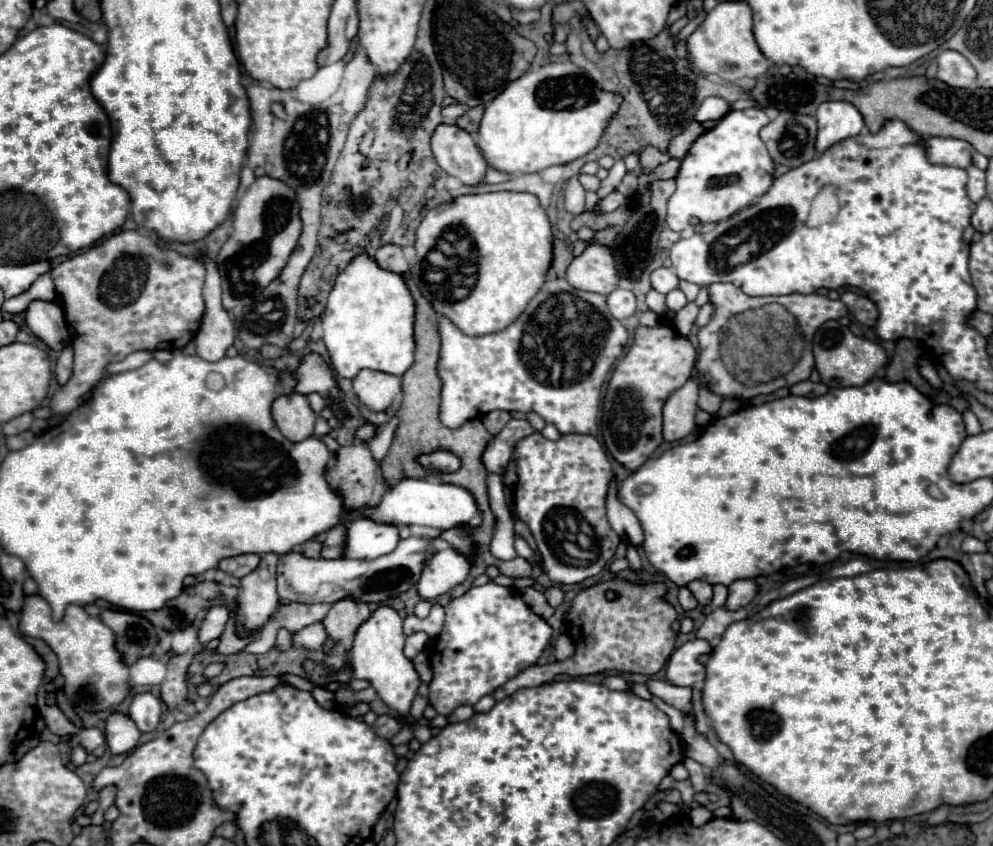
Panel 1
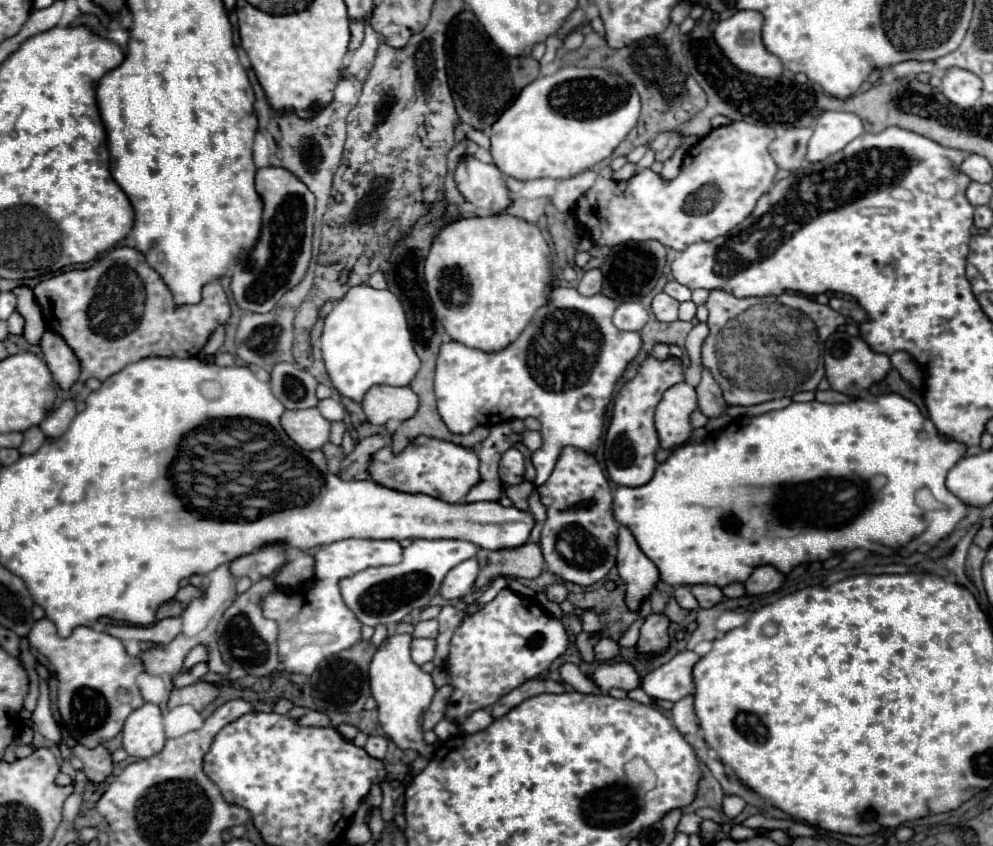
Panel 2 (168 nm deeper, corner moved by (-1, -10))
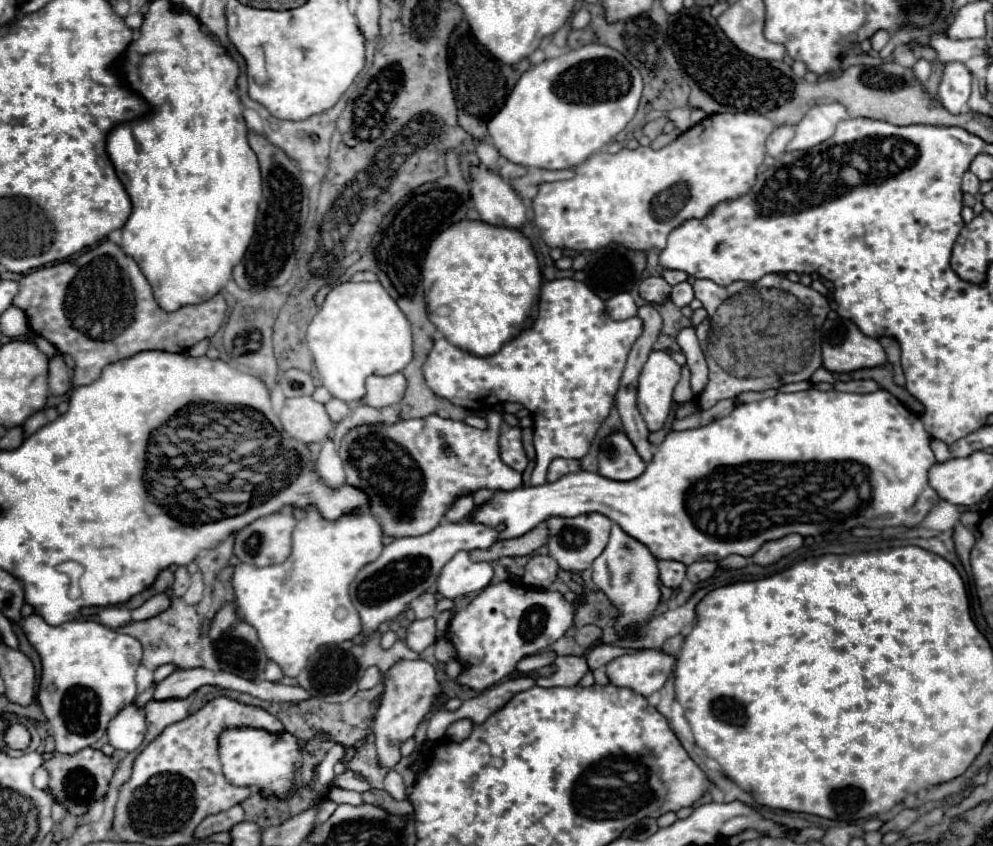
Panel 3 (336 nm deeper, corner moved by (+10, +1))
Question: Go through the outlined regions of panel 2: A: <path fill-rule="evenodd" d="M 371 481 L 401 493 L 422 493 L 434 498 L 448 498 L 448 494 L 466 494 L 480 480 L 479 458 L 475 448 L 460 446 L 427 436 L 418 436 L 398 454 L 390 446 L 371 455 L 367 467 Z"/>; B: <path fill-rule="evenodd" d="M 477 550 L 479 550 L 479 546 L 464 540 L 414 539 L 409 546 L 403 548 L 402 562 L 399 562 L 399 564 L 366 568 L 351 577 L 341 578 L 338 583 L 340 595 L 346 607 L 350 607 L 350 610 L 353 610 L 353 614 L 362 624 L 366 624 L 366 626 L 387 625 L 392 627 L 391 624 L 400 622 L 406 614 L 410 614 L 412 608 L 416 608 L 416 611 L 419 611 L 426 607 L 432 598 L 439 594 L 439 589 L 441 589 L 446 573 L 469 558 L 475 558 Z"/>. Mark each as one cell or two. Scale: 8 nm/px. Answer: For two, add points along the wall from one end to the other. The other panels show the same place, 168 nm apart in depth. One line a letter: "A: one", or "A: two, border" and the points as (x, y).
A: one
B: one

